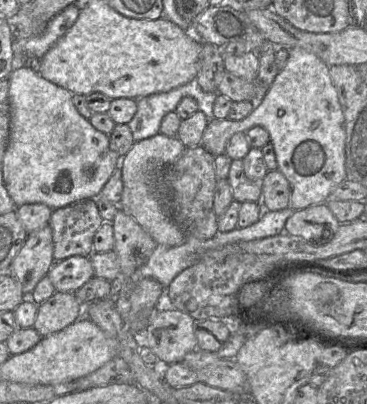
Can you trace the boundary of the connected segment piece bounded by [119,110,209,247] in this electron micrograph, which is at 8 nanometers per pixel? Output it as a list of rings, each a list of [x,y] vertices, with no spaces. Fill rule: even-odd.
[[[198,110],[181,121],[177,137],[168,137],[158,133],[150,138],[134,142],[128,153],[121,159],[119,170],[123,191],[119,209],[132,217],[159,245],[180,246],[188,238],[172,217],[171,201],[165,198],[163,170],[174,163],[186,148],[201,145],[208,122],[206,115]]]

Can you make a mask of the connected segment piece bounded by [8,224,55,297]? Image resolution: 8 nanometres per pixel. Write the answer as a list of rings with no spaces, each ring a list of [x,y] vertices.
[[[47,224],[28,234],[8,267],[8,275],[20,283],[23,294],[29,297],[54,263],[52,230]]]

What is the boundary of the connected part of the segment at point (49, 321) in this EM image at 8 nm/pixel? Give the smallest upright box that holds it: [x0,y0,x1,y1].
[33,292,84,337]

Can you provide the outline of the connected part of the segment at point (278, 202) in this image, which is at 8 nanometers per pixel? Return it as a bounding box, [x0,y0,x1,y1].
[261,170,291,211]

